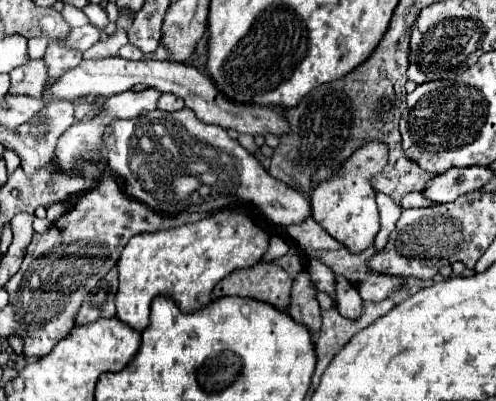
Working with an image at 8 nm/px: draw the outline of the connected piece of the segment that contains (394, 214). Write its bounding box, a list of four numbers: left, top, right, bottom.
[374,193,402,251]

